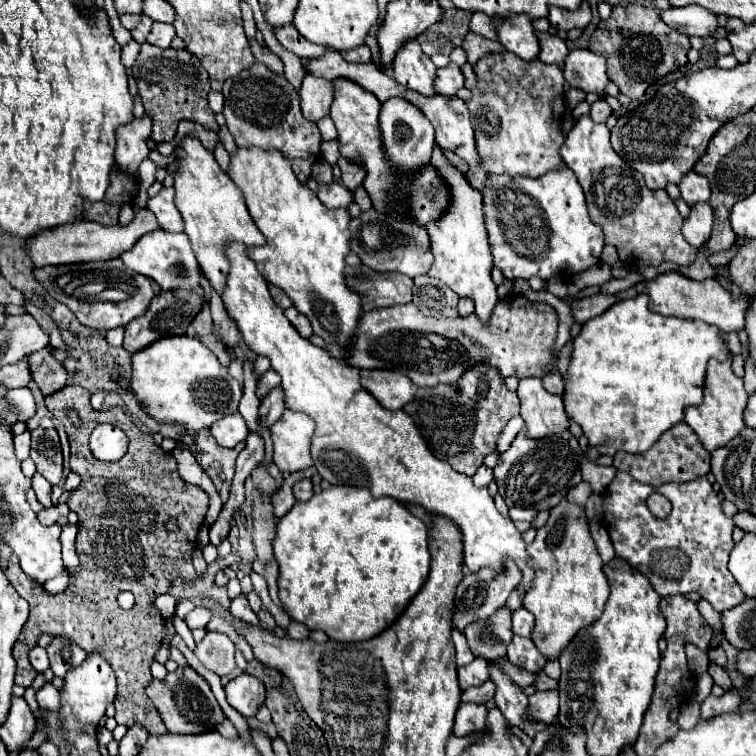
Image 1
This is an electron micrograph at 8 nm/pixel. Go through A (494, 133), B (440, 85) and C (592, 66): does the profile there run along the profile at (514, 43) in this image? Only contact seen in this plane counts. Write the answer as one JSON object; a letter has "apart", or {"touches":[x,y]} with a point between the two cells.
{"A":{"touches":[520,57]},"B":"apart","C":"apart"}

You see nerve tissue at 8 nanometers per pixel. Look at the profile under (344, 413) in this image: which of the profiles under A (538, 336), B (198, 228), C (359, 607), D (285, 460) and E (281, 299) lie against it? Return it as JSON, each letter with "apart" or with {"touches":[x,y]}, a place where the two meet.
{"A":{"touches":[353,365]},"B":{"touches":[229,261]},"C":{"touches":[370,492]},"D":{"touches":[313,432]},"E":{"touches":[273,298]}}

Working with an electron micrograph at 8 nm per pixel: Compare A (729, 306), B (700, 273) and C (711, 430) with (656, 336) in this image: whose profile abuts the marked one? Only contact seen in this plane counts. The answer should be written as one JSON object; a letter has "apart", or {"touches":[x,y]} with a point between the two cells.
{"A":{"touches":[677,316]},"B":"apart","C":{"touches":[704,385]}}

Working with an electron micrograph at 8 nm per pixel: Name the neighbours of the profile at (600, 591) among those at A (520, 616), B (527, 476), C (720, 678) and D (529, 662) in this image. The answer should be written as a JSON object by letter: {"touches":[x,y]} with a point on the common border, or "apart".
{"A":{"touches":[534,616]},"B":{"touches":[556,503]},"C":"apart","D":{"touches":[538,649]}}

